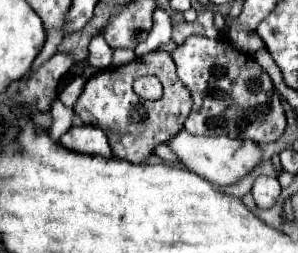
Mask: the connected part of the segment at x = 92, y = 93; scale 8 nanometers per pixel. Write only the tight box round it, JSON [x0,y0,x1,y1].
[74,50,192,164]

